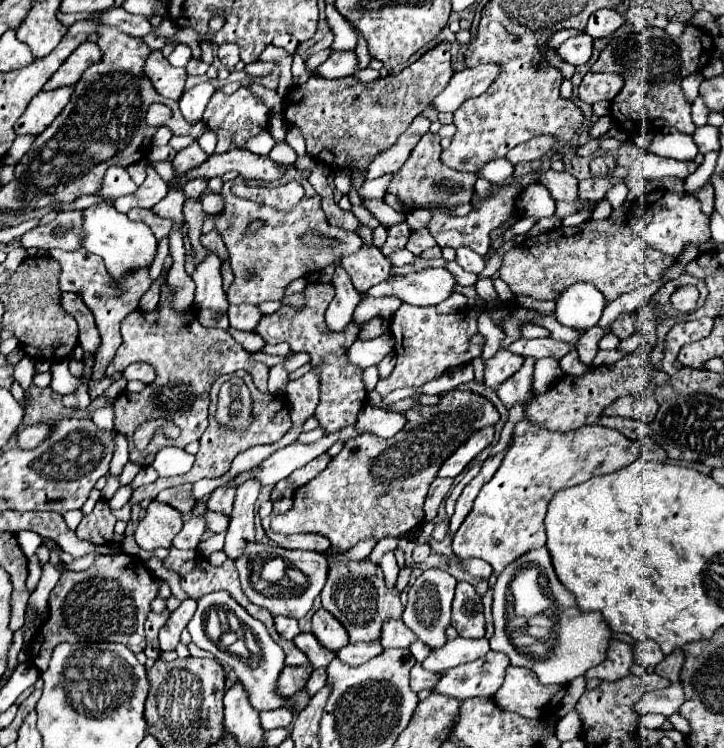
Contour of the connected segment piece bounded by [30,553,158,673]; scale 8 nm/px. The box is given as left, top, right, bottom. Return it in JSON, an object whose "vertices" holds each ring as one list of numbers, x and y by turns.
{"vertices":[[128,555,96,557,86,571,62,571,58,585,50,593,50,613,42,625,34,645,30,661,44,673,52,649,58,643,122,643,132,653,140,653,146,647,144,621,150,613,150,603,158,595,158,581,148,573,142,561]]}

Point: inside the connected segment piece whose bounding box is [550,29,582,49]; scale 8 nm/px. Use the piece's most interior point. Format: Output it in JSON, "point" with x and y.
{"point":[559,37]}

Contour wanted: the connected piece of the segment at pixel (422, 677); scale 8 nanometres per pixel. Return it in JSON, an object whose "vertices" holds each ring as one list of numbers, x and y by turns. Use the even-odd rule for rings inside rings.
{"vertices":[[416,663,416,667,412,669,412,675,410,675,410,687,414,691,422,691,422,689,428,689,436,683,436,675,426,671,422,665]]}

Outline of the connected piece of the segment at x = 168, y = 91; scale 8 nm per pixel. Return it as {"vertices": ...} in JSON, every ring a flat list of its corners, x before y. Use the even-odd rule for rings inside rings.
{"vertices":[[152,51,146,61,146,75,150,77,154,89,168,99,178,101,184,93,186,69,176,69,168,63,162,51]]}

